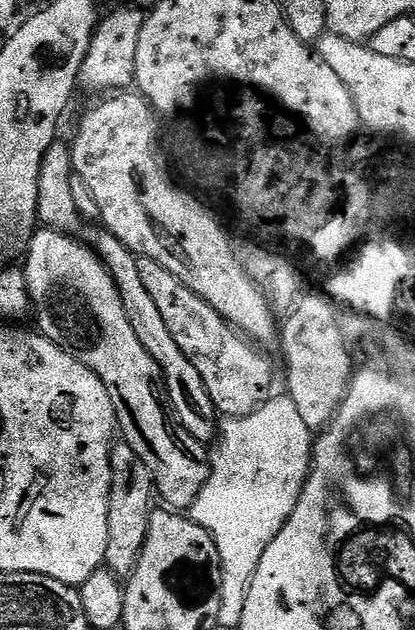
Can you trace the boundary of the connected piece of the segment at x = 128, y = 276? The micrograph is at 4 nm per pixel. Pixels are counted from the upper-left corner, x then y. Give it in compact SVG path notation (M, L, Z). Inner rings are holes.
M103 228L88 230L82 234L82 238L106 264L122 296L122 308L126 308L130 328L134 328L142 348L146 348L146 352L154 356L154 364L162 368L162 376L166 380L166 392L172 401L172 413L176 421L180 422L182 428L186 428L186 432L190 432L190 436L194 436L199 442L211 443L218 434L216 405L210 400L210 392L202 376L198 376L198 368L194 368L194 364L190 364L190 356L186 356L186 352L178 348L174 335L170 333L170 327L166 325L166 320L162 320L162 312L158 312L158 304L154 304L150 292L146 292L146 287L142 285L142 276L138 273L137 255L133 254L130 248L126 248L126 244L118 240L118 236Z

